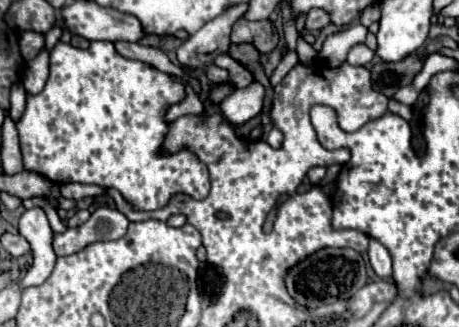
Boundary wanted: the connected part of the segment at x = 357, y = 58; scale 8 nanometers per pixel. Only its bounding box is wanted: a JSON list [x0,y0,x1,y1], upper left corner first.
[347,43,373,65]

